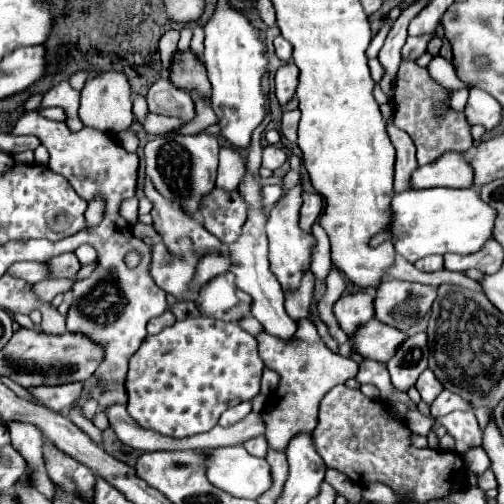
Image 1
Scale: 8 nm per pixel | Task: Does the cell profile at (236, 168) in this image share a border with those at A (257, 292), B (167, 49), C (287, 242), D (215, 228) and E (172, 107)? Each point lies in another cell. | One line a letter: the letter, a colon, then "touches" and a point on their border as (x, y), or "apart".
A: touches (240, 179)
B: apart
C: apart
D: touches (225, 189)
E: apart

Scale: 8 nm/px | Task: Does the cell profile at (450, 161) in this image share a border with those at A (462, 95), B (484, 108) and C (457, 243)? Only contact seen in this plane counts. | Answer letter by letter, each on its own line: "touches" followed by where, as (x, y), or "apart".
A: apart
B: apart
C: touches (442, 186)

